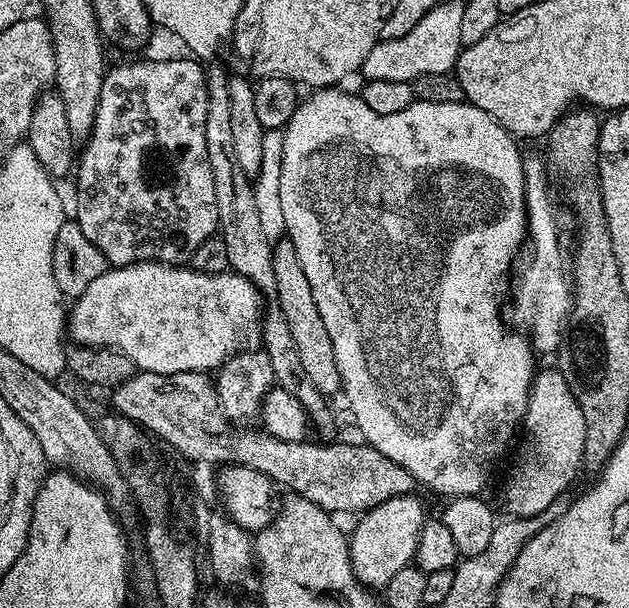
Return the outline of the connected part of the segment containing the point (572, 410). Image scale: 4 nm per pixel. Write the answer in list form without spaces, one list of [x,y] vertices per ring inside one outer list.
[[[550,366],[547,372],[539,371],[535,375],[534,383],[531,385],[529,402],[526,404],[526,441],[522,444],[522,453],[518,456],[518,461],[514,464],[514,469],[510,472],[510,477],[506,480],[506,493],[502,500],[506,503],[506,508],[511,517],[521,518],[523,516],[535,516],[552,502],[556,502],[558,496],[567,491],[566,487],[578,476],[578,468],[583,467],[582,455],[584,454],[584,414],[580,414],[580,406],[568,386],[564,382],[564,374],[558,371],[557,367]]]

